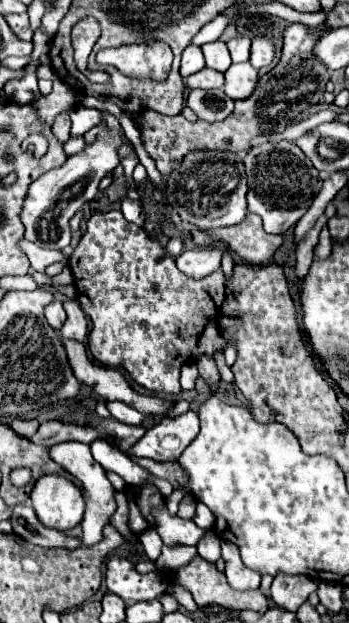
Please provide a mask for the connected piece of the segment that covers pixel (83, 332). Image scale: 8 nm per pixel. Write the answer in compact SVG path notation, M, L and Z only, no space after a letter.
M64 302L64 308L66 308L66 314L68 314L68 320L60 328L60 334L64 338L70 338L70 340L86 342L86 336L88 336L88 318L86 318L86 314L82 312L82 308L76 302Z

